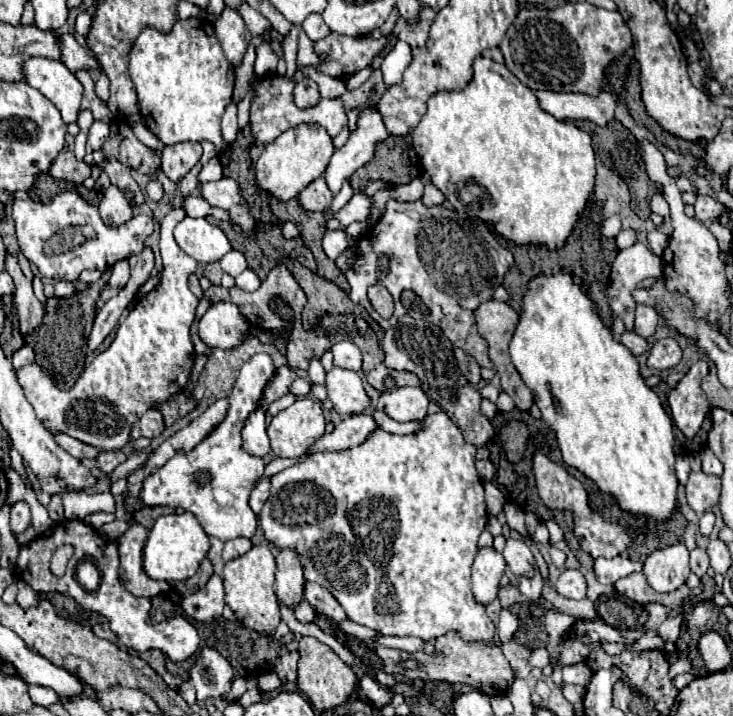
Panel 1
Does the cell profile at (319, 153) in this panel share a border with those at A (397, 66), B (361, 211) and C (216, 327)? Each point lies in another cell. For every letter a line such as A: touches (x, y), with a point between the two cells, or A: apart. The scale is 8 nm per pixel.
A: apart
B: apart
C: apart

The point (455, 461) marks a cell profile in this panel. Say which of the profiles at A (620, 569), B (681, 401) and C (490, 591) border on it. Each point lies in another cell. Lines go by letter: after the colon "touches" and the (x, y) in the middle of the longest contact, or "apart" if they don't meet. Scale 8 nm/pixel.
A: apart
B: apart
C: touches (470, 581)

